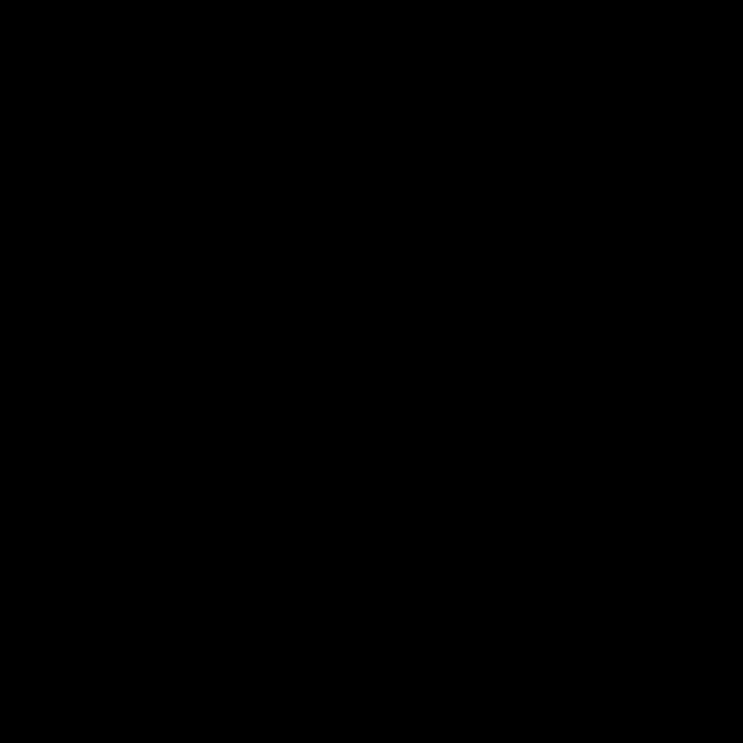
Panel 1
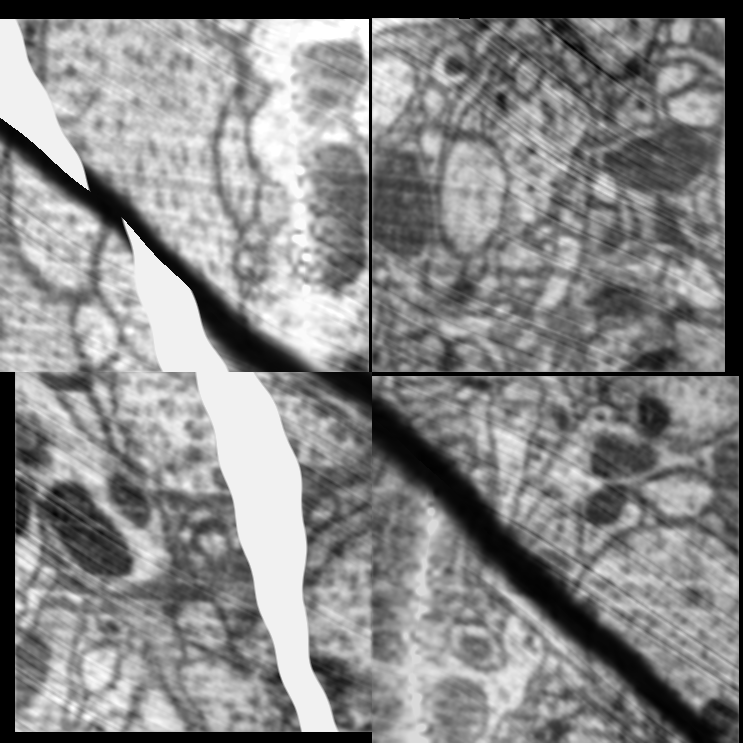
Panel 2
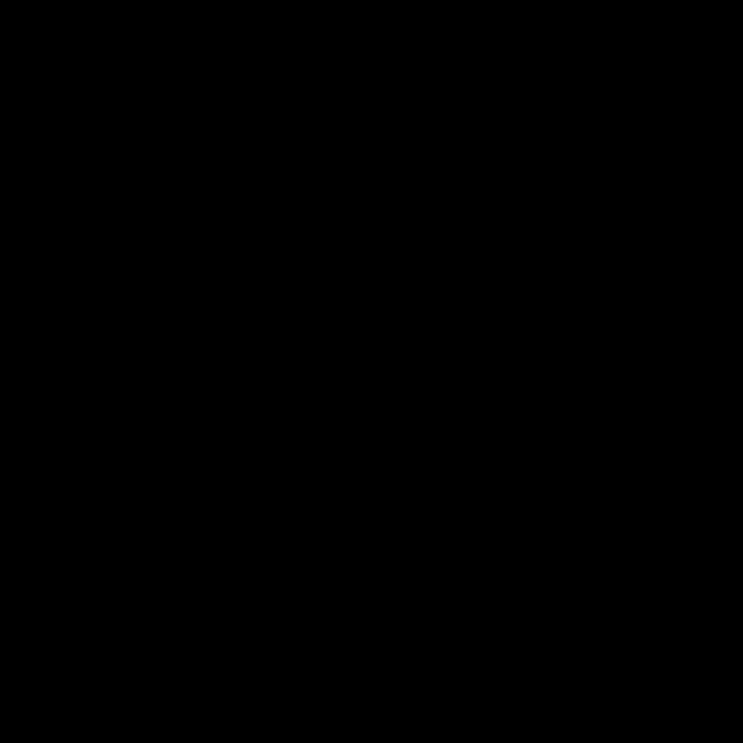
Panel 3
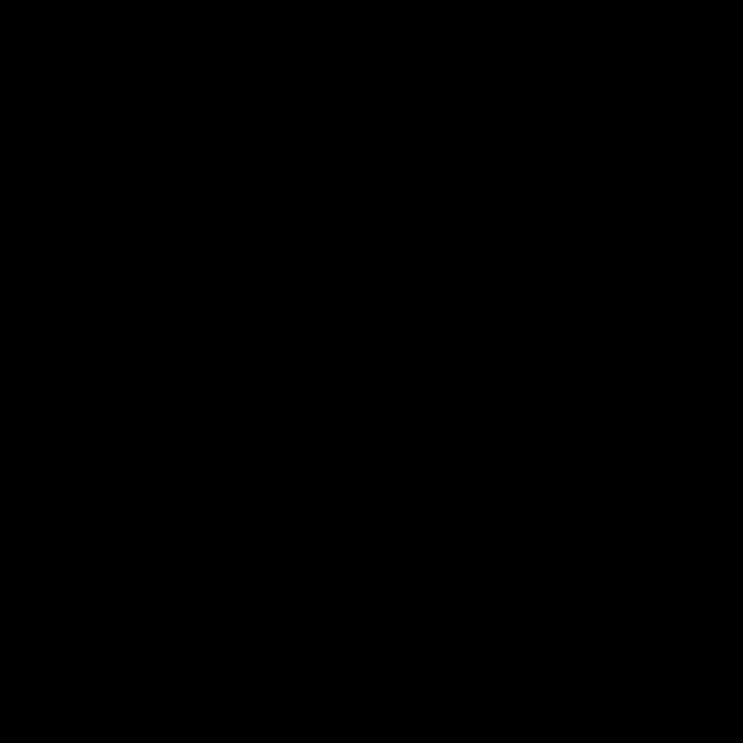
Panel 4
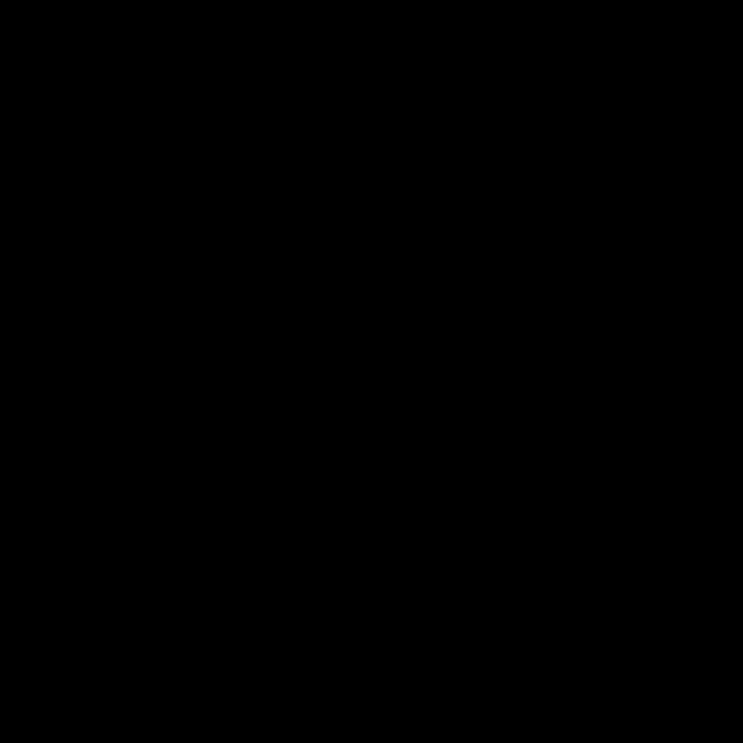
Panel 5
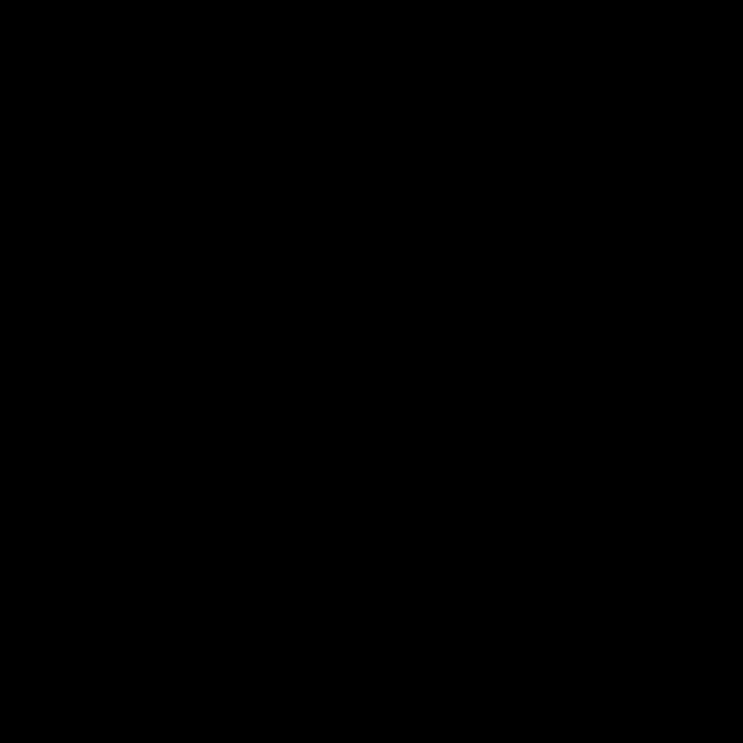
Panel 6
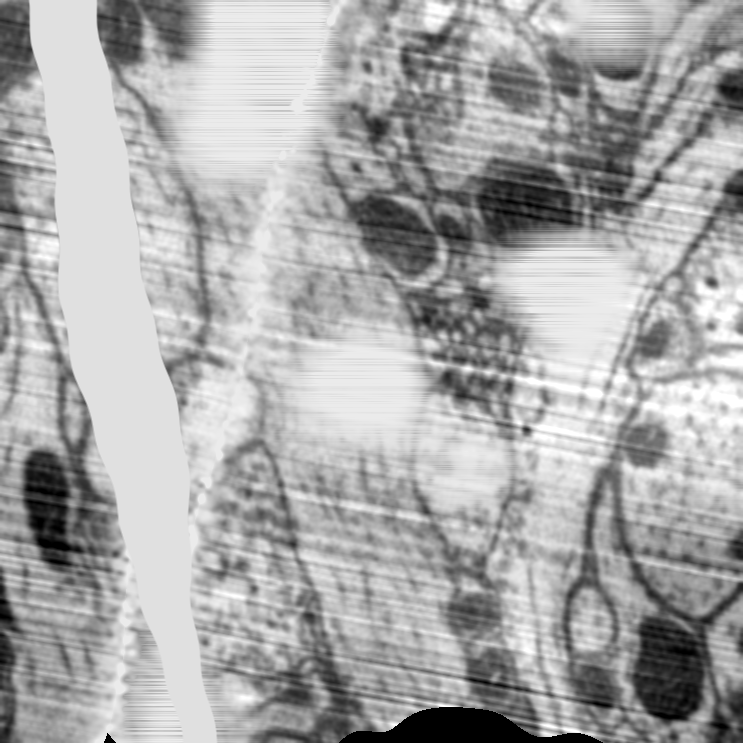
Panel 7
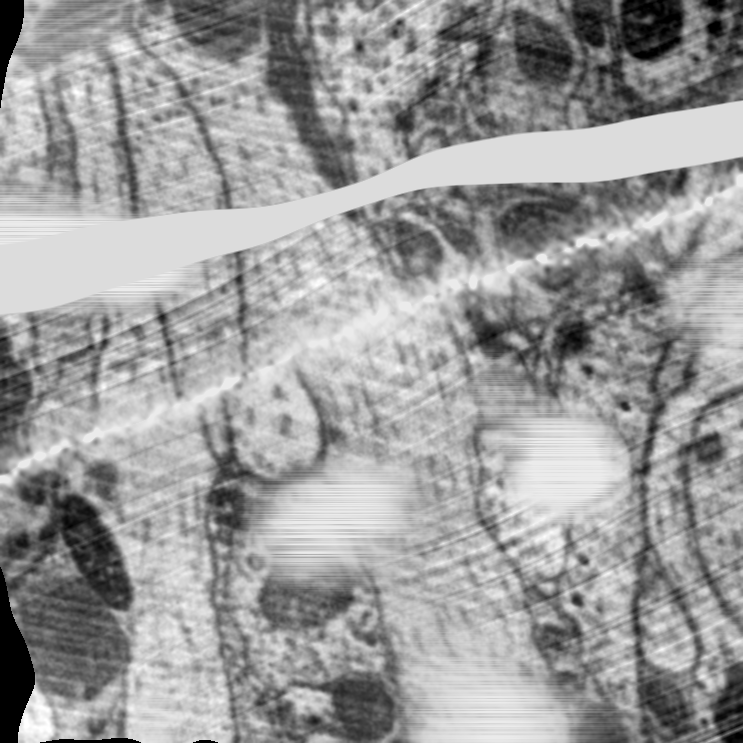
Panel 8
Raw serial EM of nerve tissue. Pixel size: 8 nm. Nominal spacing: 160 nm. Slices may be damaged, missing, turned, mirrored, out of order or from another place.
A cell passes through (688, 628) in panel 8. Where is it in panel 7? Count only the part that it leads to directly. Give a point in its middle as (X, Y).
(594, 630)

